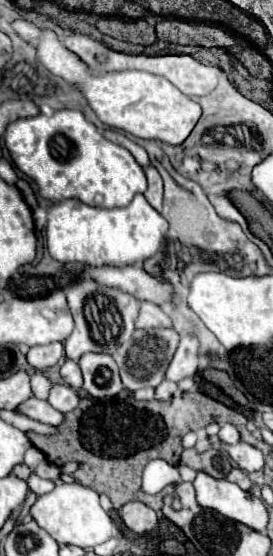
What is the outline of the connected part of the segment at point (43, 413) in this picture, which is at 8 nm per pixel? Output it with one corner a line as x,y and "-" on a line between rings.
38,398
26,400
26,404
22,404
22,408
18,408
18,412
28,418
34,418
34,420
40,420
46,424
54,424
54,426
60,426
64,422
62,412
52,408
46,400
38,400

